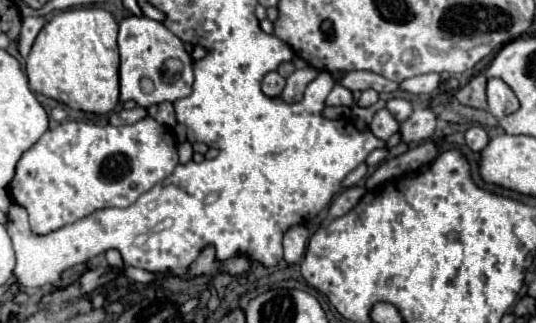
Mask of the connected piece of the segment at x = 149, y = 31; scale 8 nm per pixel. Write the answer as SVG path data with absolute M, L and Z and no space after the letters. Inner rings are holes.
M128 16L120 22L120 34L117 38L120 54L119 82L120 96L119 102L124 104L129 100L134 100L138 106L152 106L160 102L176 102L184 96L192 94L192 58L184 50L182 40L168 32L164 24L154 22L146 16ZM170 62L176 62L172 66ZM142 78L148 78L154 82L154 92L144 94L140 88Z

